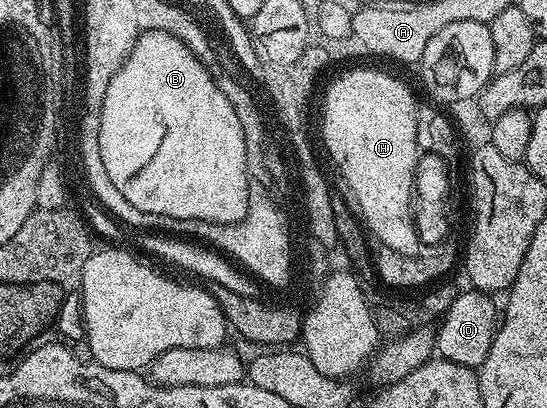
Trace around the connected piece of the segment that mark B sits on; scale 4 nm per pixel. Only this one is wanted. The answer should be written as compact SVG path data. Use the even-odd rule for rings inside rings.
M145 32L134 42L133 48L129 51L129 57L121 63L121 69L111 78L111 82L107 86L107 94L103 94L97 137L99 138L99 158L103 158L103 170L107 170L107 178L111 178L115 190L119 190L119 194L123 194L123 198L127 198L127 202L131 202L131 206L135 206L135 210L143 210L147 214L165 214L177 220L202 220L203 222L213 224L235 224L248 217L251 207L251 201L249 201L249 180L251 184L251 173L248 170L247 150L244 149L243 126L239 126L239 118L236 116L231 102L227 102L227 94L223 94L223 90L219 90L214 73L201 64L199 58L195 58L195 54L182 40L175 38L170 32Z

